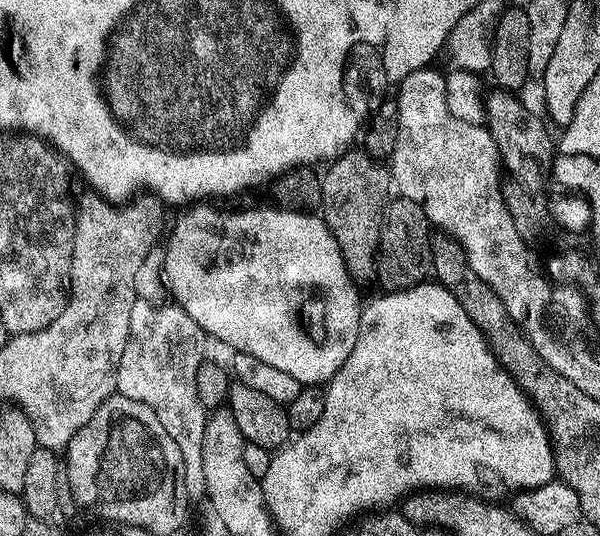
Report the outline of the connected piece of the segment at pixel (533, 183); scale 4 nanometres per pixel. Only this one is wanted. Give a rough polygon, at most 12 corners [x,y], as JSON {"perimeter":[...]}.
{"perimeter":[[495,89],[485,126],[525,190],[549,179],[557,143],[518,94]]}

